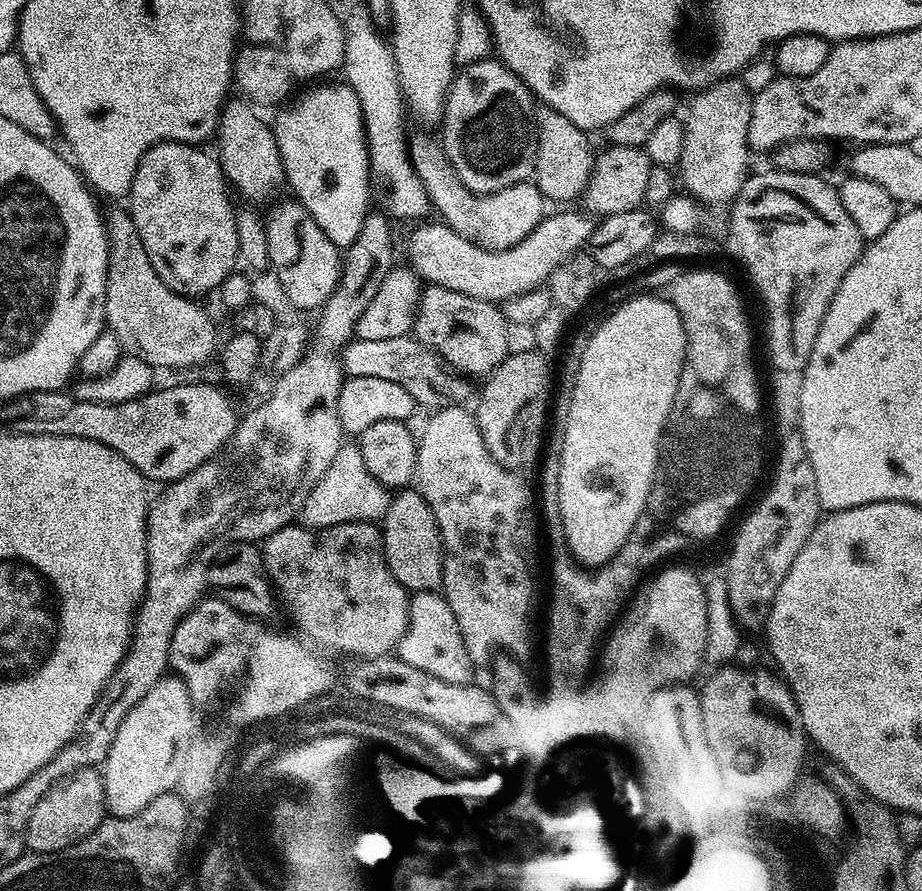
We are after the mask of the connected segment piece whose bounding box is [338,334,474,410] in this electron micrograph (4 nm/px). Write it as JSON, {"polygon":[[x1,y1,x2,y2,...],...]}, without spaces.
{"polygon":[[367,334,361,335,361,340,359,338,353,338,348,341,348,345,345,348,339,349,338,355,340,357,340,365,344,368,345,377,350,376,373,376,374,378,386,378,389,382,398,382,398,386,402,386,404,389,409,391,410,395,416,400,417,405,421,407,430,406,429,409,435,410,437,408,445,408,448,405,465,405,468,401,466,401,472,394,474,394,474,388,472,392,473,384,469,379,466,379,463,375,459,373,443,370,444,372,440,374,432,374,432,368,441,367,441,360,435,353,429,348,429,345,422,343,419,339,415,337,415,335,409,334,406,336,399,336,398,338,370,338]]}

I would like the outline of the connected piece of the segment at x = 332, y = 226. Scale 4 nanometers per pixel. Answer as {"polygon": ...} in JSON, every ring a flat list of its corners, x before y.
{"polygon":[[328,82,317,83,317,88,297,104,281,107,270,127,278,142,287,187,292,187,291,195,322,226,322,234,343,250,358,238,358,230,362,230,362,222,370,211,368,133,358,94,352,87,346,82,324,83]]}

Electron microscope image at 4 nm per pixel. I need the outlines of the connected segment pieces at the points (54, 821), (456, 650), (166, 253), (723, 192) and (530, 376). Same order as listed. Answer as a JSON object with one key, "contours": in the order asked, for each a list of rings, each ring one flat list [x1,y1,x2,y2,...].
{"contours":[[[95,767,79,768,50,786,28,815,26,844,32,852,61,852,86,838,106,818,104,777]],[[439,591,414,592,408,601,408,625,398,645,402,662,410,662,418,670,440,678,448,684,466,684,473,679,474,665,462,642,462,630,454,619,454,610]],[[173,140,156,144,146,150,138,162,130,193,130,215,138,230,138,238,142,238,142,246,146,246,150,266,154,266,158,278,171,289,189,298,215,291,233,273,239,257,237,209,232,208,232,200,228,197,230,188,224,171,220,169,219,159,204,150,195,144,179,144]],[[729,78,716,80,693,96,696,97,688,108,688,117,682,120,685,142,678,163,678,180,683,191,705,209,727,209,750,172,748,131,753,94,740,78]],[[531,350,532,352,516,352,513,351,511,354,504,357,504,360,498,367,492,371,488,377,483,381,484,389,479,389,478,398,480,394,480,401,477,402,476,408,474,407,474,415,476,417,476,421,478,422,478,428,482,430,482,440,486,442,486,450,490,450,490,454,494,459,496,459,499,464,506,466,507,468,511,468,513,470,525,470,524,468,528,468,532,463,539,461,542,456,542,445,546,440,546,425,550,420,550,401,554,396,554,368,551,368,548,365,549,357,545,355,545,353,539,350]]]}

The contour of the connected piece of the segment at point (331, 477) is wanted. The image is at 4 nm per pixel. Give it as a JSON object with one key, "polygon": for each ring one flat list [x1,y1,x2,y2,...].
{"polygon":[[341,447,334,462,330,462,326,474,322,474,320,481,309,488,306,502,300,508,299,519,313,530,333,528,339,524,380,522,386,514,389,489,380,484,378,478,367,469,359,447,348,447]]}

